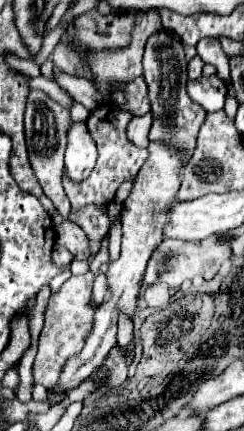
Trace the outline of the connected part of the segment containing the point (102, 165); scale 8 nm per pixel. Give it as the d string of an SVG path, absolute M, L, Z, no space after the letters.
M111 101L99 103L89 113L87 125L89 125L93 137L95 137L95 143L97 143L97 149L99 149L99 159L97 159L97 167L93 169L93 173L85 181L81 181L81 183L73 183L67 177L67 173L63 173L63 187L65 187L65 193L67 193L69 201L71 201L73 211L79 211L79 209L87 207L89 203L93 203L97 207L105 207L109 201L115 199L117 189L125 181L133 181L137 177L141 165L149 157L149 151L133 145L127 139L127 125L129 125L131 119L133 119L133 115L129 115L129 111L121 109L119 105L115 105Z

